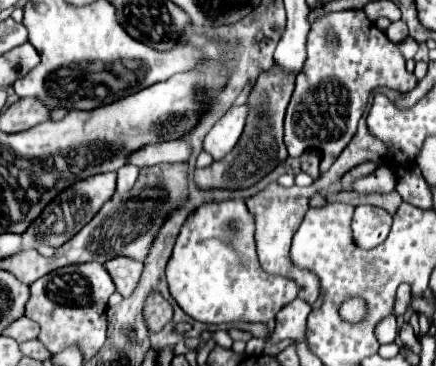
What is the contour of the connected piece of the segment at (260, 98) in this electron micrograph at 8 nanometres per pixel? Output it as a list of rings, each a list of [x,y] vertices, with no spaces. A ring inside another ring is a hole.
[[[271,68],[271,72],[263,72],[253,88],[253,94],[249,98],[251,118],[247,118],[247,128],[243,136],[239,138],[239,144],[219,162],[213,162],[207,168],[195,170],[195,184],[201,190],[213,190],[213,188],[227,188],[227,190],[241,190],[255,186],[261,178],[271,174],[277,164],[281,164],[289,154],[283,144],[283,118],[285,108],[289,104],[293,92],[293,84],[283,84],[283,76]]]

